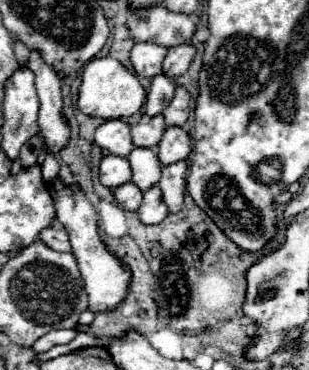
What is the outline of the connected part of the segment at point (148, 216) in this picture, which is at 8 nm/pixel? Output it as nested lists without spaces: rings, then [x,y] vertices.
[[[157,185],[143,193],[143,203],[141,203],[141,207],[137,209],[137,213],[139,213],[139,219],[141,219],[143,223],[147,223],[147,225],[161,223],[161,221],[169,215],[167,205],[165,205],[165,201],[163,201],[163,197],[161,197],[161,189],[159,189]]]

